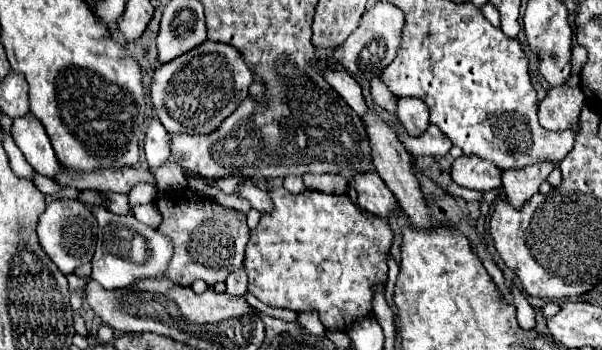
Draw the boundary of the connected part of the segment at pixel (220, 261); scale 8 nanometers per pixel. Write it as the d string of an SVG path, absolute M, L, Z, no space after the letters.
M184 190L184 198L176 192L160 194L154 204L162 214L158 232L166 234L166 238L174 242L174 254L164 274L166 278L178 286L190 286L198 278L208 286L214 286L216 282L224 282L230 272L242 268L244 248L250 238L250 228L246 224L244 212L224 208L210 198L198 196L192 190Z

